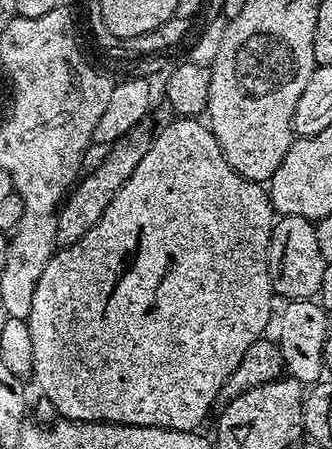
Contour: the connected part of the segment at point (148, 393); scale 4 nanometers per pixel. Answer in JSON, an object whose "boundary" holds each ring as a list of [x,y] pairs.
{"boundary":[[[176,117],[173,120],[173,123],[166,124],[160,132],[155,132],[146,157],[142,157],[142,161],[138,161],[138,169],[134,169],[134,173],[130,173],[130,177],[122,185],[122,189],[118,189],[118,193],[114,193],[114,201],[110,201],[110,205],[106,205],[106,213],[102,213],[102,217],[98,217],[98,225],[94,225],[94,229],[90,229],[90,233],[86,233],[86,237],[74,241],[69,247],[60,247],[56,254],[50,257],[46,269],[42,269],[42,277],[38,277],[38,289],[34,289],[34,301],[30,301],[30,313],[27,317],[30,340],[33,345],[33,371],[31,378],[40,386],[39,394],[49,399],[59,418],[73,419],[83,423],[121,423],[122,425],[134,425],[135,427],[165,427],[166,429],[178,429],[179,431],[196,431],[199,428],[199,423],[208,414],[210,414],[209,416],[213,414],[212,402],[217,402],[220,399],[220,390],[226,381],[226,377],[230,377],[230,373],[234,373],[234,368],[238,365],[238,361],[242,361],[242,356],[246,354],[246,349],[250,349],[250,345],[254,345],[254,341],[258,341],[267,332],[264,330],[267,329],[268,322],[271,319],[273,322],[272,302],[274,302],[274,296],[270,273],[268,272],[268,246],[270,245],[274,222],[272,200],[269,199],[267,190],[261,184],[255,183],[253,179],[242,177],[228,164],[222,149],[218,145],[218,141],[214,137],[214,133],[199,118]]]}

